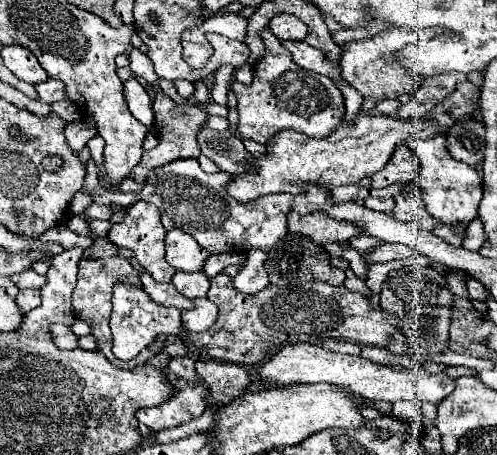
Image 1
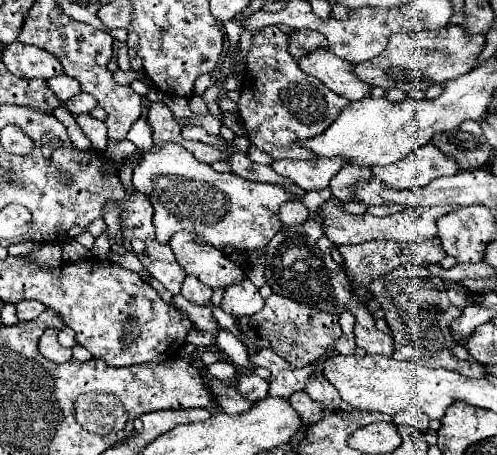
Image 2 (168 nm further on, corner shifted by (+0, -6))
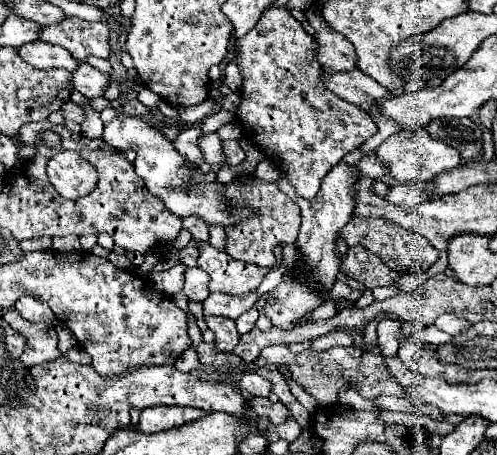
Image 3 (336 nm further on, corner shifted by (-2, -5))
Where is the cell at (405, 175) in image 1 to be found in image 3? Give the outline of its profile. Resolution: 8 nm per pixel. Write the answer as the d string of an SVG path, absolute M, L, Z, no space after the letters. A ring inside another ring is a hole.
M416 130L416 132L398 132L394 136L390 136L388 140L384 140L376 154L382 158L382 162L388 166L390 176L398 182L430 182L436 174L444 172L444 170L452 170L454 166L462 164L462 158L458 154L458 150L454 150L452 146L446 146L440 140L430 138L428 130Z

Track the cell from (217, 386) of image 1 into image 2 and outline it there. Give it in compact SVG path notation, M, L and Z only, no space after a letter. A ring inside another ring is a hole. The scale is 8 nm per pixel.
M246 371L236 381L232 381L232 385L248 401L260 401L264 399L264 395L268 395L268 383L260 379L254 371Z

